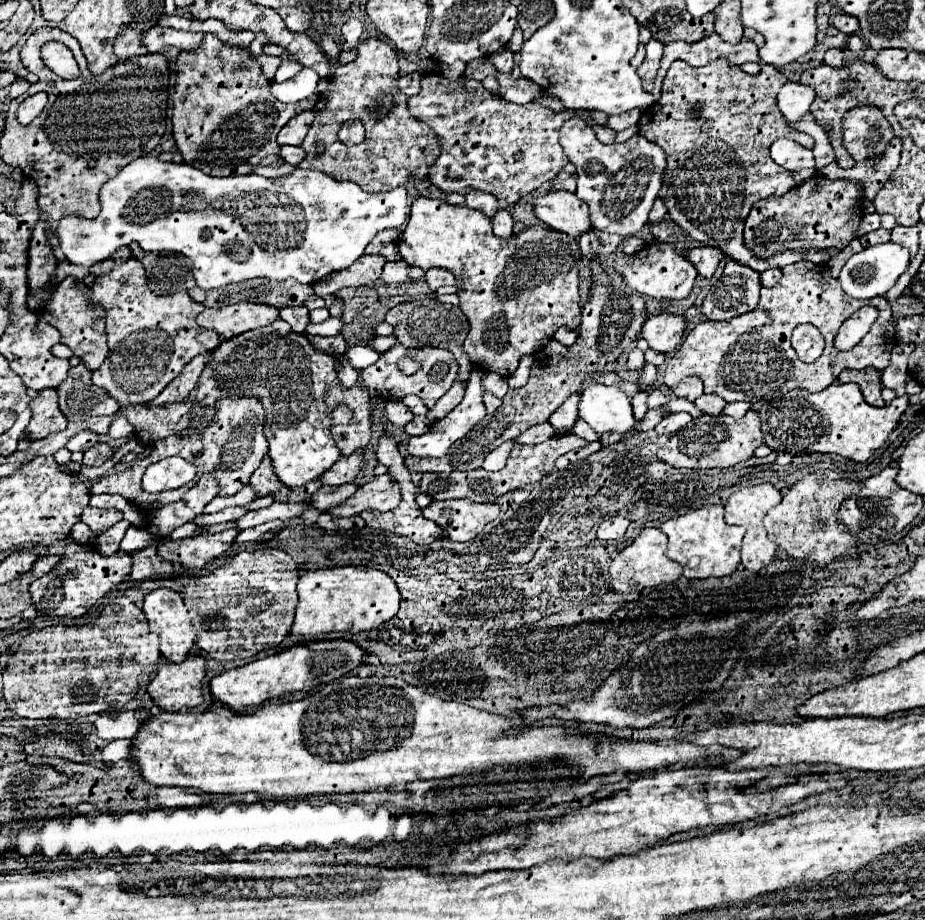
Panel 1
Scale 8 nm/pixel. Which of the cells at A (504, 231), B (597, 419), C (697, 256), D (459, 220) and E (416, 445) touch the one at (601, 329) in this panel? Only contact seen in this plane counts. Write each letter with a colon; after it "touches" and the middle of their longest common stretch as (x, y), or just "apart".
A: apart
B: touches (584, 386)
C: apart
D: touches (581, 316)
E: touches (450, 447)

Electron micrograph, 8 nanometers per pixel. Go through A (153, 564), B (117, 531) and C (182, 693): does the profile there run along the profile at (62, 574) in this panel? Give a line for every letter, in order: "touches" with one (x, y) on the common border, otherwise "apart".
A: touches (131, 565)
B: touches (102, 554)
C: apart

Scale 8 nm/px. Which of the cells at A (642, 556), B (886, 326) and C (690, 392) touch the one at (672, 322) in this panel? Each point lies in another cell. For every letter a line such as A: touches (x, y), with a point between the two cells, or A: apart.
A: apart
B: touches (678, 346)
C: apart

